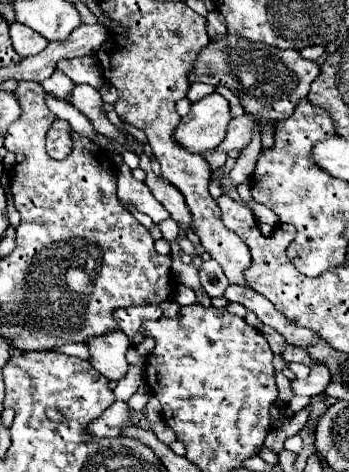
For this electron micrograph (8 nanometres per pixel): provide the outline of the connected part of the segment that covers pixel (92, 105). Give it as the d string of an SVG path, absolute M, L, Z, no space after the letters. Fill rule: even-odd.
M76 84L74 90L72 90L72 94L70 94L70 102L72 102L82 114L86 114L86 116L92 120L94 128L96 128L98 132L102 132L102 136L112 136L112 138L116 138L116 140L122 142L122 144L126 142L126 136L124 136L114 124L110 124L110 120L108 120L106 114L102 112L102 98L100 98L98 90L94 90L94 88L88 86L88 84Z

